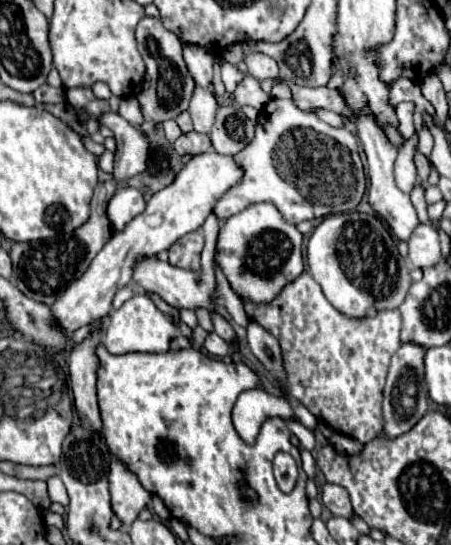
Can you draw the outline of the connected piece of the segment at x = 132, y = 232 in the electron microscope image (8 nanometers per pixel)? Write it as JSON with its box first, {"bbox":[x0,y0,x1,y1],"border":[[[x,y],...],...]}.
{"bbox":[50,151,242,333],"border":[[[214,151],[200,153],[192,161],[188,161],[176,179],[154,193],[146,203],[146,211],[134,217],[122,233],[114,233],[104,249],[94,257],[90,267],[82,273],[80,279],[70,283],[50,305],[52,321],[66,333],[72,333],[84,325],[94,323],[94,319],[102,319],[112,311],[112,299],[118,289],[130,283],[130,267],[142,259],[158,255],[168,249],[174,241],[202,227],[208,213],[212,213],[214,203],[242,179],[242,169],[234,163],[232,157],[218,155]]]}

